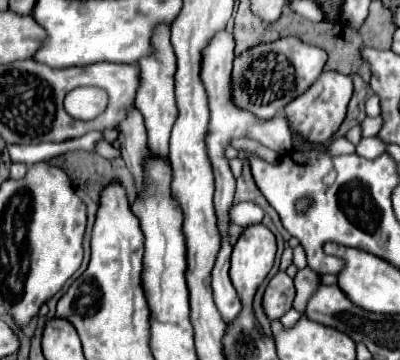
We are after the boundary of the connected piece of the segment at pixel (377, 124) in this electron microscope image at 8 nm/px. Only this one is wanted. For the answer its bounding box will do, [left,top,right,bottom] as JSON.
[363,118,383,136]

